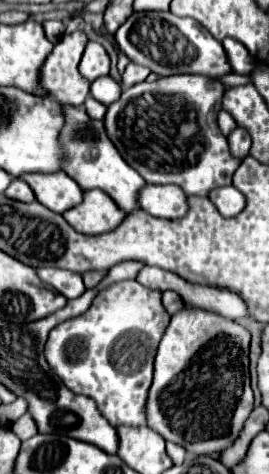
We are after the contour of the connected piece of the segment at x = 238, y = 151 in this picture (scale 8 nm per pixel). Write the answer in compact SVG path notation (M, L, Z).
M236 128L230 138L228 138L228 144L230 144L230 152L234 158L242 160L248 156L248 150L250 150L250 138L248 134L242 130L242 128Z

